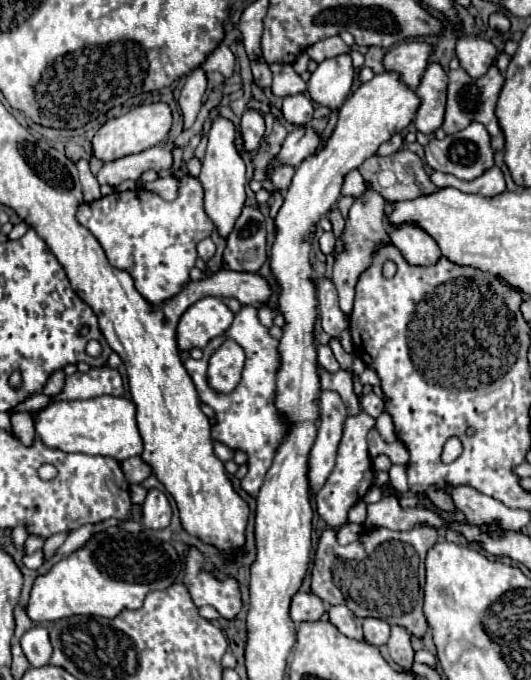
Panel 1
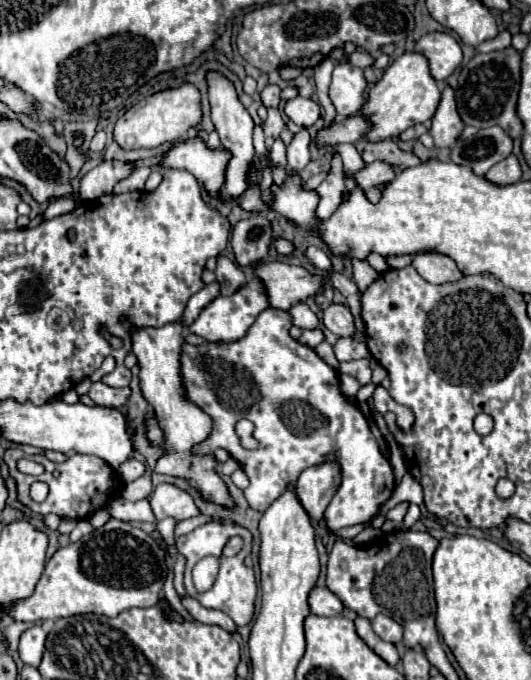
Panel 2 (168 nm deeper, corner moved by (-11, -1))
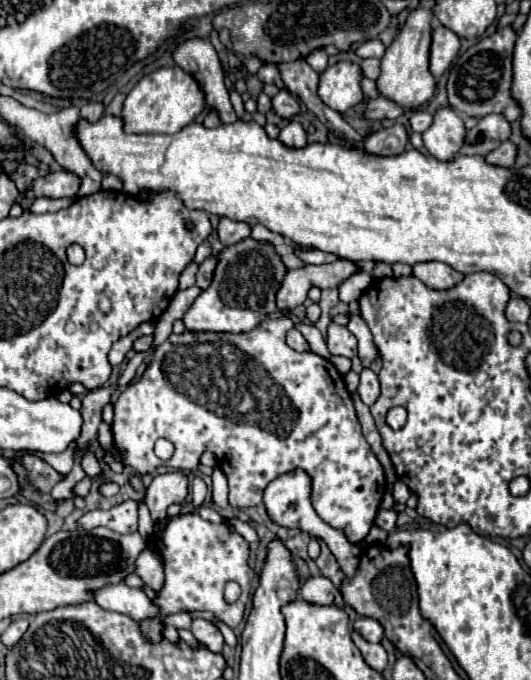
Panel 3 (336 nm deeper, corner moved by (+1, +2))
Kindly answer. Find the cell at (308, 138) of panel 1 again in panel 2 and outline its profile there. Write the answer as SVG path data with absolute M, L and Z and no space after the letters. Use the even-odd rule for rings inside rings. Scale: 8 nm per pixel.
M362 114L350 116L350 118L336 118L330 126L322 126L316 132L314 144L318 148L326 148L326 146L336 146L336 144L344 144L344 142L358 142L362 138L362 134L368 130L368 122Z

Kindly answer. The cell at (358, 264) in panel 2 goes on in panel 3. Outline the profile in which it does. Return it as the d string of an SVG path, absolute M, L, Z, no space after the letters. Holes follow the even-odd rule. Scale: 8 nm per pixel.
M356 273L338 287L338 291L340 291L338 299L342 303L350 303L350 301L358 299L370 287L370 283L372 283L372 277L368 273Z

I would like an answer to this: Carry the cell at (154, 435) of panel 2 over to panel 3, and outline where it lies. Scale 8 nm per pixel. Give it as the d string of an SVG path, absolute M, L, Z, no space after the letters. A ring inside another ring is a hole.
M280 317L280 319L266 319L262 321L254 331L250 333L210 333L210 331L184 331L180 335L170 335L170 339L166 339L156 351L154 351L154 359L152 363L146 367L144 375L140 377L138 383L130 383L118 397L116 405L114 405L114 421L112 421L112 437L114 437L114 445L116 449L120 451L122 455L122 463L126 467L130 467L136 475L148 475L152 473L156 467L172 467L172 469L180 469L180 471L192 471L198 467L198 459L202 455L202 451L212 451L216 455L216 463L218 467L224 471L226 479L228 479L228 487L230 487L230 505L232 507L252 507L252 505L258 505L262 503L262 491L264 487L280 477L282 473L288 473L288 471L294 471L294 469L302 469L310 475L312 479L312 505L314 505L314 511L318 513L318 517L342 531L350 543L360 543L366 539L372 523L374 523L374 517L378 513L378 507L380 507L380 501L382 501L382 495L386 491L386 479L384 479L384 471L382 471L382 465L380 461L376 459L376 455L372 453L370 445L366 443L364 435L362 435L362 429L360 429L360 423L356 419L356 411L354 411L354 405L352 405L352 399L350 399L350 393L346 389L346 383L344 383L344 377L336 371L336 367L332 367L330 361L326 361L324 357L316 355L316 353L298 353L294 349L290 349L286 345L286 333L290 331L290 327L294 327L294 323L290 321L290 317ZM158 437L166 437L168 441L174 443L176 451L172 455L172 459L168 461L162 461L154 455L154 443Z

